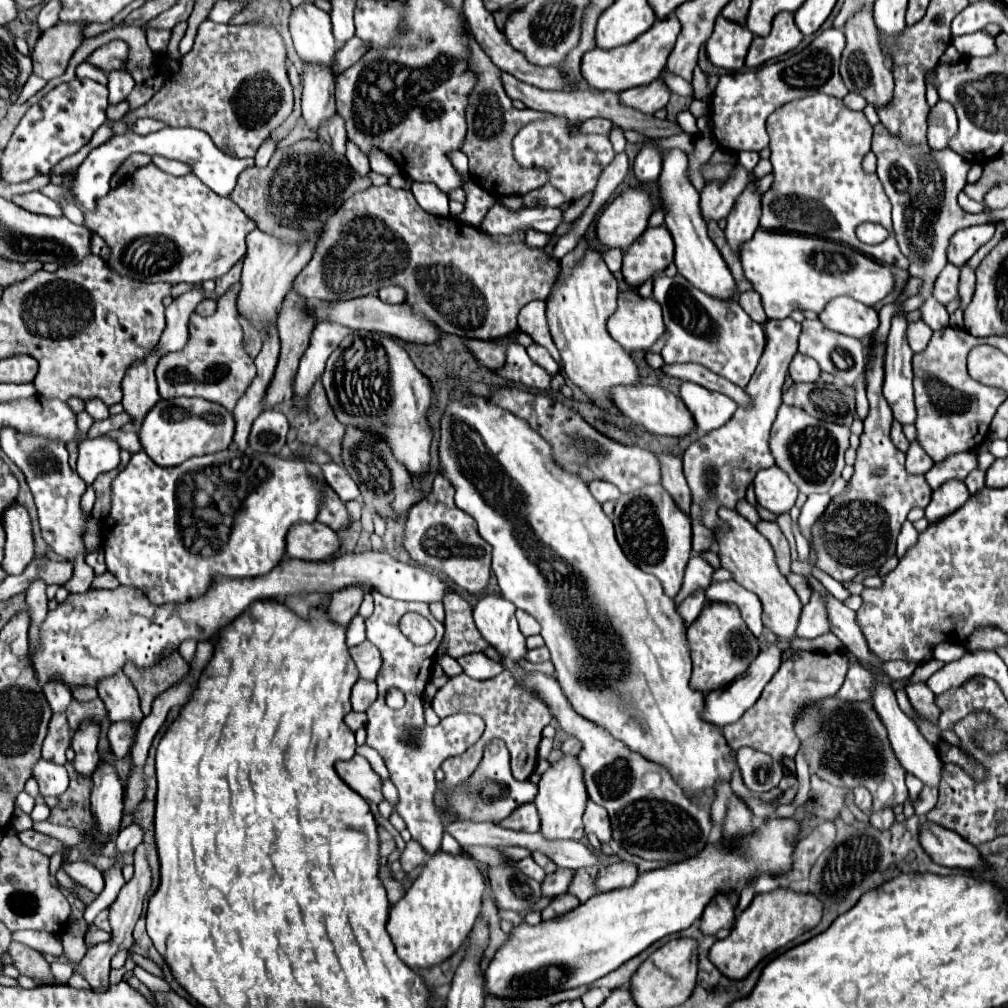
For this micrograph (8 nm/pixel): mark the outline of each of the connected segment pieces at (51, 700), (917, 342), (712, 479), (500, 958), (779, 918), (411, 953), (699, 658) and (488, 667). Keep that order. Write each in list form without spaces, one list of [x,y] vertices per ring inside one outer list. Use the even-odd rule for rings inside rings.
[[[52,680],[50,684],[46,684],[44,688],[44,696],[52,708],[54,714],[64,714],[72,702],[72,692],[66,684],[58,682],[58,680]]]
[[[922,320],[908,324],[906,340],[908,340],[912,352],[922,352],[928,346],[930,338],[932,338],[932,330],[926,324],[922,324]]]
[[[792,318],[784,320],[768,320],[766,322],[766,336],[768,344],[760,358],[760,364],[746,384],[744,392],[750,396],[750,406],[740,406],[734,418],[724,424],[722,428],[702,436],[700,440],[692,442],[684,452],[684,476],[692,490],[692,506],[690,518],[700,520],[712,532],[726,530],[724,522],[718,518],[718,508],[736,508],[740,500],[746,498],[746,490],[752,484],[754,476],[774,466],[774,456],[770,452],[770,428],[776,418],[776,410],[782,404],[782,384],[788,372],[788,364],[798,348],[800,324]]]
[[[774,818],[764,822],[748,840],[738,840],[732,852],[720,840],[690,860],[640,874],[628,888],[596,894],[558,918],[536,926],[526,922],[514,926],[482,974],[484,994],[502,1000],[526,1000],[596,982],[656,940],[690,928],[718,890],[738,890],[740,880],[748,882],[764,870],[770,874],[788,870],[796,834],[798,824],[792,818]]]
[[[782,886],[774,892],[756,894],[752,904],[736,918],[732,932],[728,938],[718,940],[710,948],[710,960],[714,966],[732,980],[742,980],[750,974],[750,970],[768,954],[784,948],[796,936],[812,930],[822,920],[822,900],[818,900],[810,892],[796,892],[788,886]]]
[[[446,852],[434,854],[404,898],[390,908],[386,928],[394,940],[400,960],[414,970],[446,962],[472,932],[480,914],[484,888],[482,870],[470,856],[450,856]]]
[[[708,602],[702,610],[702,614],[696,618],[692,626],[688,626],[688,646],[692,656],[692,678],[690,688],[698,692],[712,692],[718,688],[724,688],[730,684],[736,676],[746,672],[750,664],[756,660],[760,648],[758,638],[746,628],[738,608],[734,604],[722,604],[722,602]]]
[[[482,652],[462,656],[462,658],[458,658],[458,664],[464,668],[464,674],[472,676],[474,680],[488,680],[488,678],[498,676],[504,670],[502,664],[494,662],[492,658],[488,658]]]

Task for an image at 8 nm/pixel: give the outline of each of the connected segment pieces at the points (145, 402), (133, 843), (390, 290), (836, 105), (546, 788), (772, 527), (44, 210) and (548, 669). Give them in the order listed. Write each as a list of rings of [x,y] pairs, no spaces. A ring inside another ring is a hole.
[[[154,348],[148,354],[148,360],[136,362],[128,370],[126,378],[122,380],[122,390],[124,390],[122,406],[124,406],[124,412],[132,418],[136,430],[140,430],[144,416],[160,400],[156,378],[154,378],[156,364],[158,364],[158,354],[156,354],[156,348]]]
[[[130,824],[128,828],[120,830],[120,834],[116,836],[116,850],[126,854],[126,852],[134,852],[134,848],[142,842],[142,828],[136,824]]]
[[[386,286],[380,290],[380,300],[386,300],[388,304],[402,304],[404,302],[404,290],[398,286]]]
[[[814,94],[810,98],[792,100],[778,110],[774,110],[766,122],[766,130],[770,134],[770,162],[774,182],[768,192],[762,194],[762,216],[760,228],[768,232],[786,232],[786,234],[806,234],[816,238],[826,238],[834,242],[850,244],[860,252],[870,252],[870,258],[880,260],[882,264],[908,268],[908,260],[902,256],[894,236],[892,236],[892,220],[890,220],[890,200],[884,194],[882,182],[876,174],[868,174],[862,168],[862,158],[870,152],[872,126],[864,118],[862,112],[848,110],[842,100],[826,94]],[[864,222],[882,224],[890,230],[890,238],[882,244],[868,246],[856,238],[856,228]]]
[[[564,756],[562,760],[554,762],[548,772],[542,774],[538,782],[538,796],[534,800],[538,814],[540,814],[540,832],[546,840],[576,840],[580,842],[586,834],[582,832],[582,814],[586,808],[588,792],[582,782],[582,768],[574,756]]]
[[[760,522],[758,526],[758,532],[772,544],[774,552],[776,552],[776,562],[778,562],[778,568],[782,574],[790,574],[790,564],[792,564],[792,558],[790,558],[790,546],[788,546],[788,540],[786,536],[782,534],[782,530],[778,528],[776,522]]]
[[[28,192],[28,194],[22,194],[20,198],[12,198],[12,202],[16,206],[22,206],[24,210],[28,212],[34,212],[34,214],[44,214],[44,216],[62,216],[62,210],[60,206],[50,200],[48,196],[40,194],[40,192]]]
[[[522,659],[518,661],[518,664],[528,671],[539,671],[550,676],[554,676],[554,666],[550,660],[539,664],[533,664],[528,662],[526,659]]]

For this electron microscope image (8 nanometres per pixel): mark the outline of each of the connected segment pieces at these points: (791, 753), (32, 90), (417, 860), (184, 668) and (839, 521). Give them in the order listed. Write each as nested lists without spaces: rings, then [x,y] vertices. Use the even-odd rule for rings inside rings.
[[[804,650],[796,652],[788,662],[780,666],[774,678],[766,684],[758,702],[750,710],[746,710],[746,714],[738,722],[722,728],[728,746],[734,750],[750,746],[762,750],[764,754],[770,754],[778,762],[782,762],[784,758],[794,758],[800,748],[800,740],[794,732],[798,716],[806,706],[834,696],[844,684],[846,672],[848,672],[848,656],[842,652],[834,654],[804,652]]]
[[[30,76],[30,80],[28,80],[28,84],[22,88],[22,96],[18,96],[16,104],[24,104],[24,102],[28,102],[28,98],[32,98],[38,90],[42,90],[44,84],[46,84],[46,82],[42,82],[42,78]]]
[[[416,840],[406,842],[406,848],[404,848],[402,856],[400,856],[402,870],[404,870],[404,872],[414,870],[418,864],[422,864],[422,862],[424,862],[424,854],[426,854],[426,852],[424,852],[424,848],[422,848]]]
[[[178,652],[170,654],[166,660],[162,660],[162,664],[156,664],[150,670],[136,670],[132,664],[126,664],[124,668],[124,674],[138,690],[140,706],[146,716],[152,712],[152,702],[170,686],[186,678],[186,672],[190,672],[190,666],[182,660]]]
[[[884,344],[872,346],[866,370],[870,412],[864,420],[864,434],[860,436],[854,474],[844,492],[832,498],[826,512],[810,530],[816,552],[816,566],[838,582],[852,580],[858,572],[880,568],[888,558],[892,558],[896,554],[896,538],[902,530],[902,524],[906,522],[906,514],[912,508],[926,508],[932,496],[932,488],[926,484],[924,476],[906,472],[906,456],[890,440],[892,410],[882,396],[882,356]],[[878,470],[882,470],[882,474],[878,474]]]

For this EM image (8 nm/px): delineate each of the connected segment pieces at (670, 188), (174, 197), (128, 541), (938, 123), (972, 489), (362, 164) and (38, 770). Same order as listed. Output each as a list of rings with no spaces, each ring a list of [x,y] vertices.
[[[670,150],[668,154],[664,154],[662,174],[660,174],[660,180],[658,180],[662,202],[668,210],[664,226],[670,230],[670,234],[674,238],[674,244],[676,244],[674,262],[678,266],[678,272],[686,280],[690,280],[690,284],[700,288],[702,292],[706,292],[714,298],[732,298],[734,288],[736,288],[734,278],[732,278],[720,250],[716,248],[716,244],[708,236],[708,228],[706,228],[706,222],[704,222],[702,212],[700,212],[700,194],[686,180],[686,176],[684,176],[686,168],[688,168],[686,154],[682,150]]]
[[[154,164],[138,168],[130,178],[126,178],[118,188],[112,188],[94,212],[84,214],[84,222],[90,230],[102,236],[110,248],[108,268],[120,276],[142,280],[142,282],[190,282],[202,284],[204,280],[218,280],[246,254],[246,236],[256,230],[254,220],[250,220],[236,204],[228,198],[220,198],[210,188],[206,188],[194,174],[176,178],[162,172]]]
[[[222,450],[222,452],[214,452],[214,454],[204,454],[204,456],[194,456],[190,460],[186,460],[184,464],[172,466],[172,468],[162,468],[158,464],[152,462],[152,458],[144,452],[132,454],[128,466],[116,476],[116,480],[112,482],[112,510],[108,514],[108,518],[104,520],[104,530],[102,530],[102,548],[106,554],[106,568],[108,572],[114,572],[114,576],[120,580],[120,584],[124,586],[134,586],[138,590],[142,590],[152,604],[186,604],[202,594],[206,594],[206,590],[212,586],[216,576],[224,576],[224,578],[254,578],[254,576],[264,576],[268,574],[272,568],[276,568],[280,564],[280,560],[286,554],[286,534],[290,530],[290,526],[294,524],[302,524],[302,522],[314,522],[316,514],[318,514],[318,504],[320,504],[320,490],[314,484],[316,480],[312,478],[312,474],[308,472],[308,464],[300,458],[278,458],[278,456],[270,456],[270,454],[244,454],[238,450]]]
[[[938,102],[928,114],[928,146],[934,150],[948,148],[950,138],[958,132],[958,118],[952,104]]]
[[[975,469],[967,476],[964,482],[969,492],[974,494],[985,486],[985,472]]]
[[[348,142],[348,152],[346,152],[346,156],[348,156],[348,162],[350,162],[350,166],[358,172],[358,174],[368,174],[370,172],[370,166],[368,166],[368,158],[364,156],[364,154],[360,154],[360,150],[352,144],[352,142]]]
[[[38,760],[32,776],[38,780],[40,784],[40,794],[46,796],[60,796],[66,792],[68,788],[68,774],[64,766],[58,766],[54,762],[46,762],[46,760]]]

